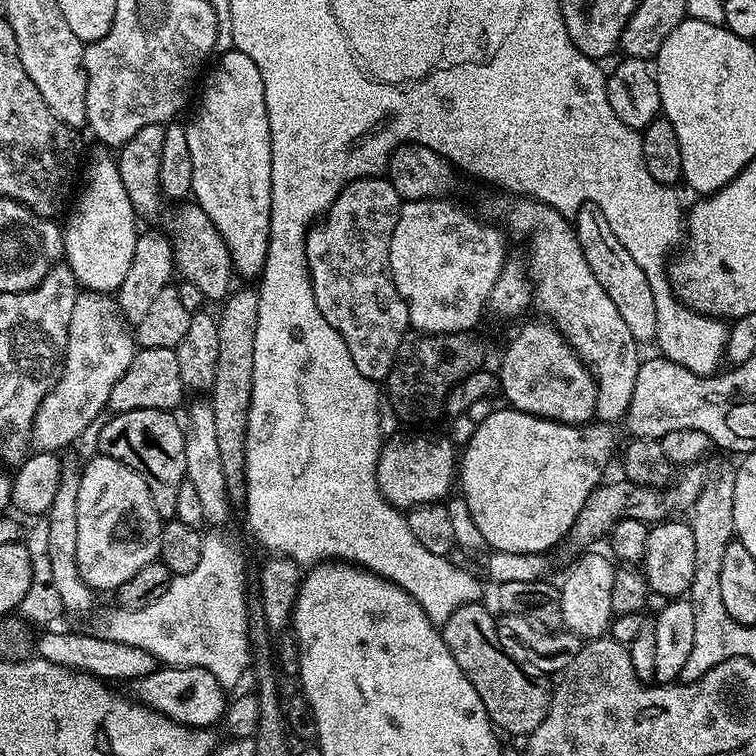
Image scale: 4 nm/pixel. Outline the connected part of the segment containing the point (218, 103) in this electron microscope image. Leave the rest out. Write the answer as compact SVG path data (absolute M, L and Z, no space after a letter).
M235 50L221 51L215 57L216 65L204 80L200 101L192 121L186 124L186 146L190 150L190 162L194 170L192 196L195 203L214 222L218 234L230 250L235 275L259 277L268 257L270 238L270 210L272 209L272 143L270 142L270 122L266 114L266 98L262 86L262 74L258 66L246 54Z

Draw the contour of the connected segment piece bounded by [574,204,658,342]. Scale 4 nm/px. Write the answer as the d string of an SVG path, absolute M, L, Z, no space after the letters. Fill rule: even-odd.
M586 204L583 208L577 208L574 217L576 237L582 246L582 254L586 262L590 262L590 270L598 283L606 290L610 300L614 302L615 309L622 314L622 319L630 326L630 333L639 342L655 341L658 330L658 314L654 310L654 294L650 294L650 282L646 282L646 274L630 258L630 253L622 242L618 242L614 230L610 230L610 222L606 222L602 210L598 210L593 204Z

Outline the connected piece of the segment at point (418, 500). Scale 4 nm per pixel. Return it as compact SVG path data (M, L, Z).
M395 434L383 441L378 458L378 486L393 508L407 510L443 501L458 476L458 448L451 439Z

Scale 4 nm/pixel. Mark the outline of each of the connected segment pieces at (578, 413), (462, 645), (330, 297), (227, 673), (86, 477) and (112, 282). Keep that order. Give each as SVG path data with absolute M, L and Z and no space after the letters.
M551 323L528 324L508 344L498 367L498 388L509 405L517 412L541 416L543 420L557 420L559 424L587 424L596 410L596 381L575 350Z
M477 602L454 610L442 626L442 635L450 654L454 654L454 662L462 666L462 674L466 674L466 678L470 678L470 686L478 690L478 698L482 698L482 706L486 706L493 725L501 733L509 732L512 736L526 738L548 713L552 701L549 677L523 663L520 665L512 661L511 654L500 641L495 618L482 605Z
M367 176L352 180L341 190L322 219L309 228L306 238L308 276L312 280L314 302L322 318L326 318L334 330L348 334L344 341L350 350L350 358L356 360L358 374L377 382L387 381L398 346L410 328L408 307L394 286L390 270L390 238L398 222L401 203L398 190L394 190L386 178Z
M208 538L194 574L172 576L165 593L144 609L110 613L102 636L146 650L164 666L201 667L231 690L250 668L249 605L239 550L224 540Z
M103 454L93 456L83 465L80 472L76 505L78 506L78 570L83 580L97 593L103 594L108 591L111 593L117 590L148 563L158 560L164 524L158 510L154 510L154 502L150 498L146 482L130 466Z
M100 151L93 154L88 162L84 186L67 213L68 220L64 222L62 231L64 234L65 263L74 274L77 283L87 291L102 292L105 294L117 291L126 278L130 268L130 261L134 258L134 246L137 245L138 217L133 210L126 188L122 185L121 174L118 173L116 159L109 151Z

